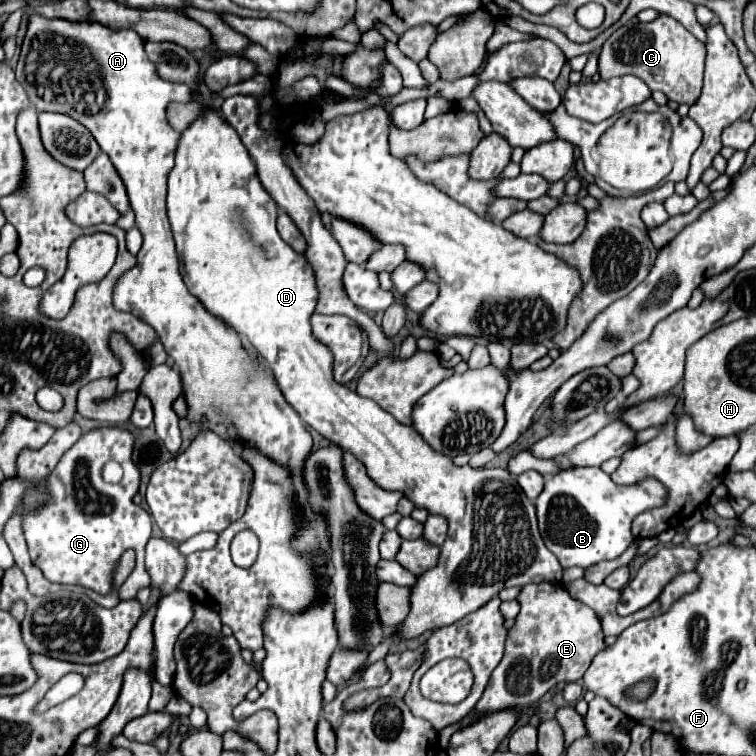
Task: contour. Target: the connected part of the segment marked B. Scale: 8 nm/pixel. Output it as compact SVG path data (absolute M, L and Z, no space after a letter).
M600 467L568 469L568 471L562 471L562 473L554 475L554 477L548 477L546 485L544 485L544 491L536 499L540 533L542 533L542 539L544 539L546 547L558 557L562 569L568 569L568 567L586 569L586 567L592 567L600 561L620 557L628 549L628 545L634 543L634 535L632 535L634 517L638 513L646 511L646 509L662 505L664 497L666 497L664 487L658 481L652 481L652 479L646 479L638 485L620 487Z

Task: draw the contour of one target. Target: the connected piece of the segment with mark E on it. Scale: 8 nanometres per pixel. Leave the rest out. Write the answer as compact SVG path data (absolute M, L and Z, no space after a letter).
M530 583L522 587L522 593L516 599L522 609L516 617L514 627L508 631L504 657L492 671L484 695L468 713L468 717L460 719L456 725L448 725L438 733L438 743L442 749L446 749L454 731L478 721L476 713L480 713L480 717L486 717L494 711L522 709L540 701L544 693L554 685L582 679L584 671L592 663L592 657L606 649L596 613L570 597L564 585Z

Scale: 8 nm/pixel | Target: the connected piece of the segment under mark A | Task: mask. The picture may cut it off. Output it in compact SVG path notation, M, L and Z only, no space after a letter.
M32 13L28 19L22 53L16 67L16 79L26 89L30 103L38 111L66 113L84 123L98 141L100 149L110 157L126 185L130 207L136 213L136 227L140 229L144 243L136 255L136 267L128 269L114 285L114 309L132 313L150 327L154 327L160 337L160 343L164 345L166 353L170 355L170 359L174 359L180 371L184 383L184 397L190 407L188 419L206 421L208 429L212 429L224 439L228 439L228 435L234 431L240 439L244 437L270 459L288 465L292 469L292 475L298 477L304 459L312 449L312 437L308 429L282 397L274 375L268 373L252 353L248 355L236 331L228 329L228 325L224 325L222 321L216 321L216 317L212 317L212 313L208 313L204 305L200 305L200 301L196 301L196 297L188 293L188 287L184 285L180 275L180 261L172 241L172 231L168 229L168 215L164 205L166 179L170 169L174 167L174 151L180 133L168 125L166 105L172 101L188 103L190 91L186 85L168 83L156 77L156 69L144 51L144 39L134 29L112 29L108 25L90 23L87 17L88 15L86 21L66 21L46 19L38 13Z

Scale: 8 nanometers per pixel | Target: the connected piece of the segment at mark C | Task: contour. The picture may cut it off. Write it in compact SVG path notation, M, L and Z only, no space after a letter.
M660 13L650 23L626 23L610 35L600 51L598 71L602 79L612 79L620 75L640 77L652 91L662 91L668 99L676 103L692 105L702 89L706 49L692 33L688 33L676 19Z

